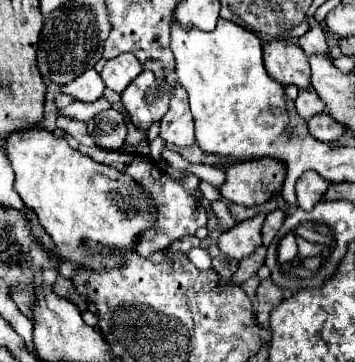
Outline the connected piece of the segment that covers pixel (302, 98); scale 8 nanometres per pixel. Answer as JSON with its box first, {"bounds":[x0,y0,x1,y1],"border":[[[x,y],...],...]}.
{"bounds":[294,91,326,119],"border":[[[300,91],[298,99],[294,103],[296,103],[296,111],[302,119],[310,119],[310,117],[320,115],[320,113],[326,111],[320,97],[316,97],[314,91]]]}

